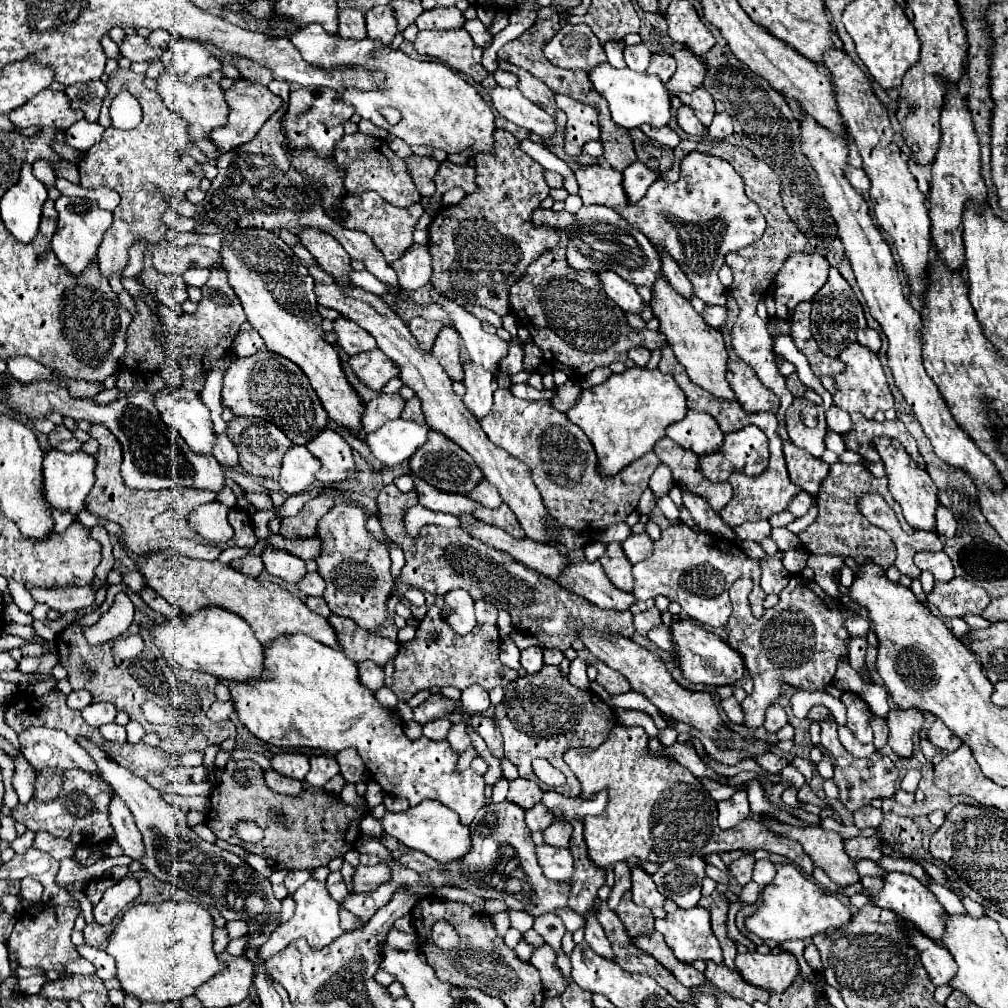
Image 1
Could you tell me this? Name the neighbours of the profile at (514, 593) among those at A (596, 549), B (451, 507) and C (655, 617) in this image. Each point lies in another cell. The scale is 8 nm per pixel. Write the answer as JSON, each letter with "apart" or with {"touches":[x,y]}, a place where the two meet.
{"A":"apart","B":{"touches":[417,494]},"C":{"touches":[633,624]}}

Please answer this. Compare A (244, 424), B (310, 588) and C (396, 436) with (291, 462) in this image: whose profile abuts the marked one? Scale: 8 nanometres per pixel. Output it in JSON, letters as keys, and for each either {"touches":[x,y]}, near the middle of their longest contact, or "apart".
{"A":{"touches":[281,462]},"B":"apart","C":"apart"}

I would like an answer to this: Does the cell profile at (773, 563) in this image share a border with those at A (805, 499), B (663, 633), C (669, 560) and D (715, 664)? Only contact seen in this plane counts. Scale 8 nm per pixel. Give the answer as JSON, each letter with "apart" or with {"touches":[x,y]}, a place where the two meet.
{"A":"apart","B":"apart","C":{"touches":[760,579]},"D":"apart"}

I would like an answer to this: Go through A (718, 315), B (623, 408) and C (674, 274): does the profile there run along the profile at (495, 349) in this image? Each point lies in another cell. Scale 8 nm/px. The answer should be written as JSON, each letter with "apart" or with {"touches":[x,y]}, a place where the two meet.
{"A":"apart","B":"apart","C":"apart"}

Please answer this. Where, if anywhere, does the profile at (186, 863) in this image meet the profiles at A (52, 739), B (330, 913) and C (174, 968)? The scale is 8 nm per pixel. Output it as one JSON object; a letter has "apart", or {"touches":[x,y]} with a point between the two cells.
{"A":{"touches":[88,753]},"B":{"touches":[265,942]},"C":{"touches":[201,904]}}

